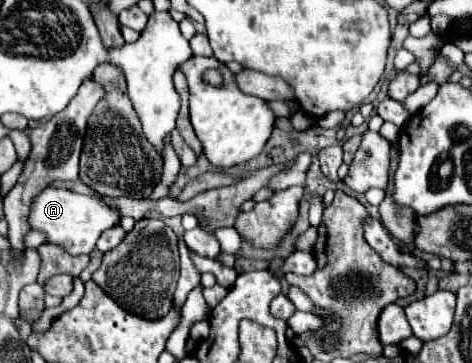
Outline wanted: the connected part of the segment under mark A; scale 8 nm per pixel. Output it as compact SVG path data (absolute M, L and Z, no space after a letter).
M47 187L31 201L31 211L29 211L27 223L31 229L45 233L47 243L55 243L61 249L67 249L67 253L71 253L71 255L85 255L85 253L91 253L101 231L113 227L117 221L119 221L119 215L95 197L79 195L79 193L73 193L67 189Z

